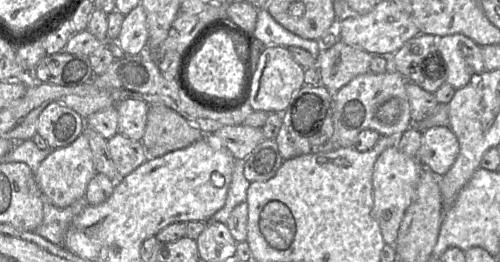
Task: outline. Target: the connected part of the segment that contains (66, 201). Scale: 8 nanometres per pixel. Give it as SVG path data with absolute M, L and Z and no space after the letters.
M80 134L70 145L53 149L41 162L34 178L44 198L55 207L65 208L85 196L87 185L96 173L88 139Z

